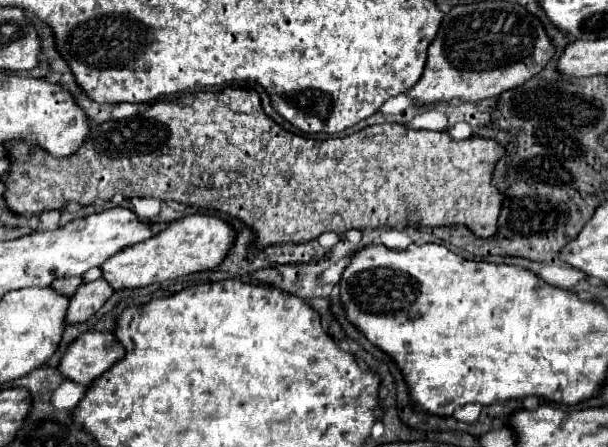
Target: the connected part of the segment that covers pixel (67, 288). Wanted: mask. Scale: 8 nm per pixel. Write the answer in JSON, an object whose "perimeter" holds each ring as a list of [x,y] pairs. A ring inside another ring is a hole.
{"perimeter":[[[67,278],[67,280],[55,280],[55,284],[51,284],[51,288],[55,288],[57,292],[61,292],[65,296],[73,296],[81,284],[83,284],[81,278]]]}

